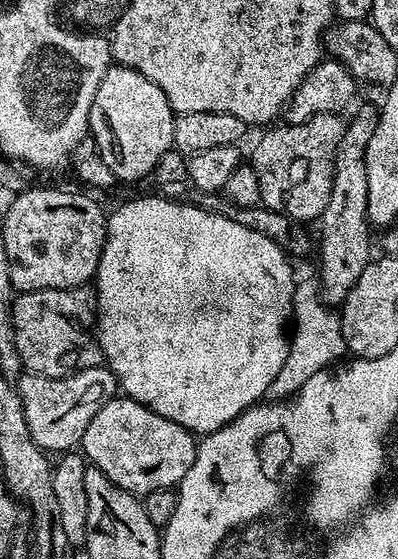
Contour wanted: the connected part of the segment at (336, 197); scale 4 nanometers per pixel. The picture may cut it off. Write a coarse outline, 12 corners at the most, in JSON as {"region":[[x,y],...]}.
{"region":[[362,106],[334,157],[316,277],[341,307],[372,261],[366,153],[379,107]]}

